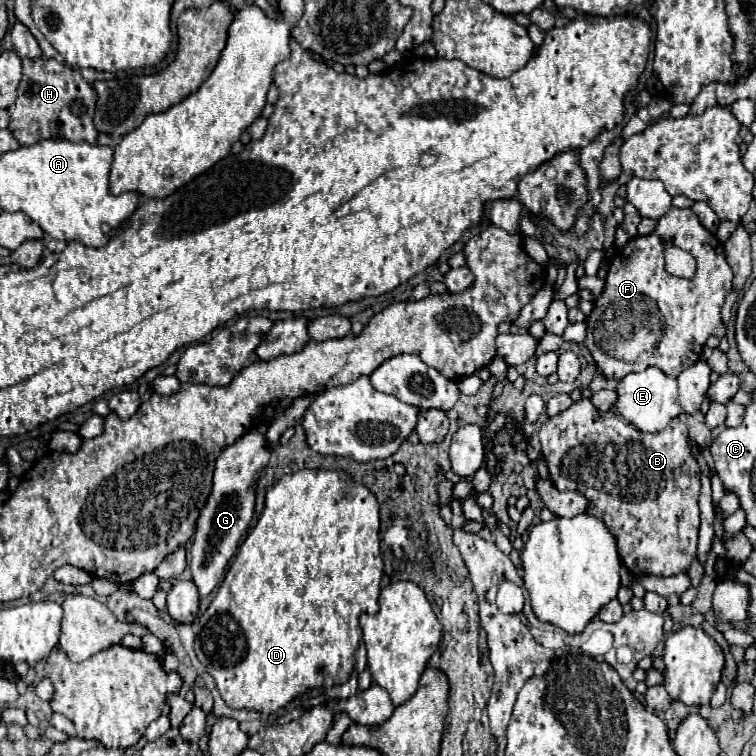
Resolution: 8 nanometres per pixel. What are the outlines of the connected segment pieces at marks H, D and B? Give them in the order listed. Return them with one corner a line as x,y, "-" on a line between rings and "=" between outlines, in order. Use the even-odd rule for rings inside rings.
23,58
23,78
17,88
17,100
9,108
9,130
21,146
31,146
41,138
63,138
69,142
97,144
97,128
93,124
97,92
83,80
81,72
47,58
=
301,470
295,474
283,476
279,482
275,482
273,488
265,494
265,508
257,524
251,528
247,538
237,550
237,556
233,564
227,570
227,576
223,584
217,590
215,600
209,604
207,612
201,616
199,622
199,634
195,640
195,652
201,664
207,668
207,672
215,678
215,684
219,688
221,698
231,708
247,708
257,710
263,714
271,714
279,710
281,706
289,704
295,696
311,690
311,688
331,688
335,684
347,682
349,674
355,666
355,650
361,641
361,628
359,628
359,616
363,612
375,614
379,610
377,598
379,598
379,584
383,576
383,558
379,548
379,530
381,530
381,518
379,518
379,502
375,494
363,486
357,484
347,472
341,470
=
581,398
569,410
549,418
539,432
539,438
543,448
543,460
547,462
553,486
557,490
577,490
589,500
589,514
597,516
615,536
621,562
633,576
675,576
691,566
697,556
697,498
701,488
701,470
691,456
687,426
679,418
673,418
665,430
657,434
647,434
639,432
613,408
609,412
599,412
593,406
591,398

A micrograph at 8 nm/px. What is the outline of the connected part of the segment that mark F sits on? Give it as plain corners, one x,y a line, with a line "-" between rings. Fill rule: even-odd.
671,208
665,216
659,218
653,234
635,236
633,240
629,240
627,246
623,246
615,254
609,266
605,290
601,298
595,300
595,308
587,318
585,338
585,346
595,358
599,372
605,378
621,380
631,372
639,372
647,366
657,366
667,376
677,378
683,370
687,370
701,358
701,350
709,336
725,336
725,326
721,322
721,306
725,302
725,296
731,292
731,278
733,272
725,260
723,244
717,240
717,236
703,228
703,224
691,208
-
663,240
671,240
675,246
693,254
693,258
697,260
697,272
693,280
675,278
665,272
-
645,306
659,308
663,320
661,340
649,354
643,354
641,358
637,354
621,354
619,348
623,340
617,338
617,334
611,334
611,340
607,342
607,316
617,314
619,310
645,310
-
607,344
611,344
615,356
607,354

